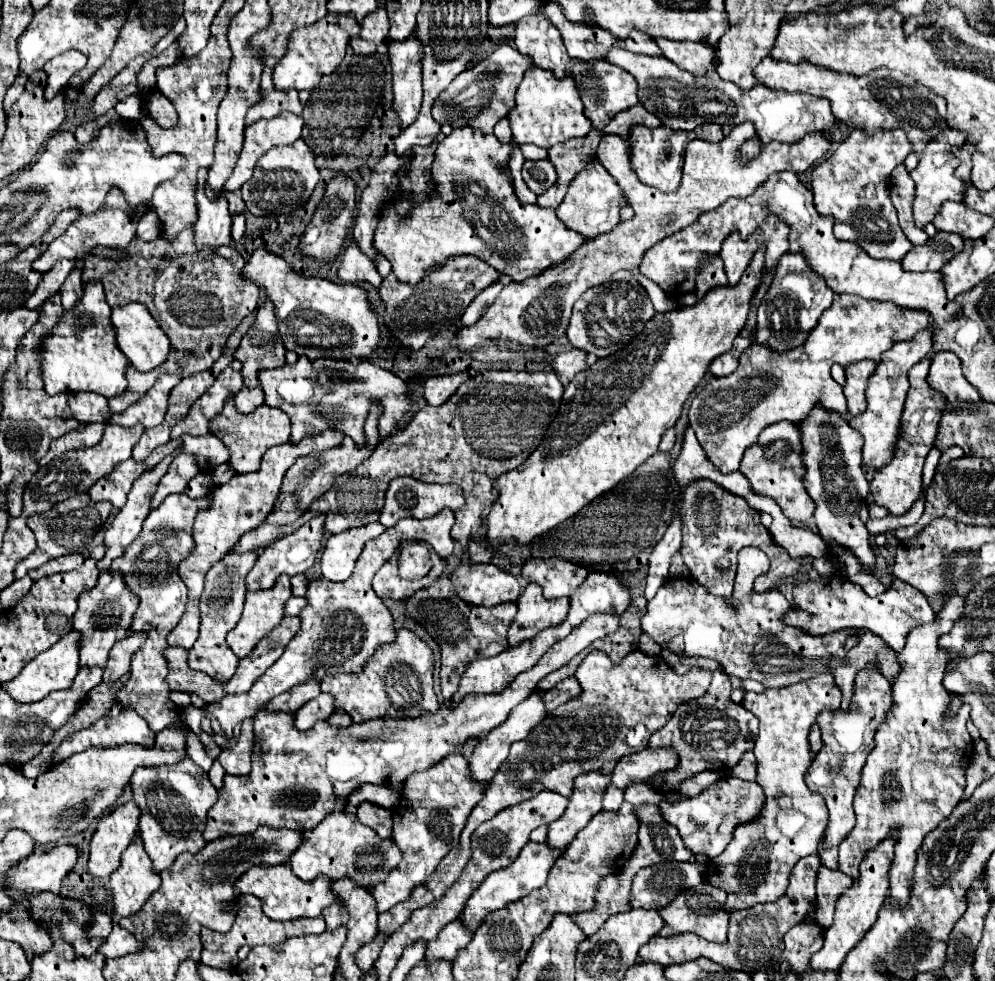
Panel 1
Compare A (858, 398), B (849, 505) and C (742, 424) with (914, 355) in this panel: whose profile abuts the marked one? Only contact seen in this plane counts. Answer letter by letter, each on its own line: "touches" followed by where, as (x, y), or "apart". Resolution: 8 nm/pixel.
A: touches (864, 393)
B: touches (860, 436)
C: touches (902, 340)

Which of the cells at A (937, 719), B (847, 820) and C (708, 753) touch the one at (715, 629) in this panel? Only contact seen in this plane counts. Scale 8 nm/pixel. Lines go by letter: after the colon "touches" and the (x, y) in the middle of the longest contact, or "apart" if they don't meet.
A: touches (899, 666)
B: touches (857, 674)
C: touches (725, 672)

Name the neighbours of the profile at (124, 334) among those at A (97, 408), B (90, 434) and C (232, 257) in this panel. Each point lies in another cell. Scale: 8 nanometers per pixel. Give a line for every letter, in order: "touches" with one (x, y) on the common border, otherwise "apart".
A: apart
B: apart
C: touches (157, 325)

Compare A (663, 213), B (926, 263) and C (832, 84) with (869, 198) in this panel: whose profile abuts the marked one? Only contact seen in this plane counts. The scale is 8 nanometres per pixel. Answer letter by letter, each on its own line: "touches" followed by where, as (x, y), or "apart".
A: touches (818, 161)
B: touches (906, 253)
C: touches (890, 129)

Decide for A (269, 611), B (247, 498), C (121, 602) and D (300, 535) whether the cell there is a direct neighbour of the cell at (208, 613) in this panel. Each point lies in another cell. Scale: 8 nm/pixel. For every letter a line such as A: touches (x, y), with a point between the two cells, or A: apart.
A: touches (235, 627)
B: touches (199, 599)
C: apart
D: touches (249, 572)

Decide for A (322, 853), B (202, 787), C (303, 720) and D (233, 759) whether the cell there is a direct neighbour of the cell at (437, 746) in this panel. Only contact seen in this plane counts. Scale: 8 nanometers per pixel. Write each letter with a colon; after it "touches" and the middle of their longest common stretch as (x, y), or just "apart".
A: touches (322, 819)
B: touches (206, 816)
C: touches (306, 729)
D: touches (250, 755)

